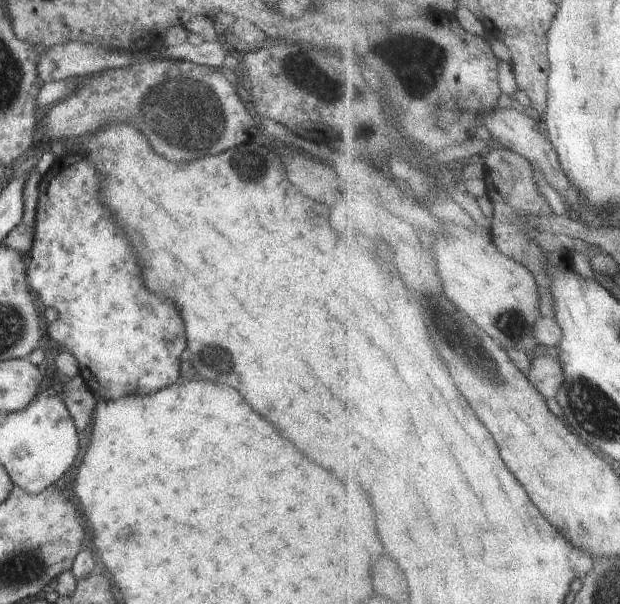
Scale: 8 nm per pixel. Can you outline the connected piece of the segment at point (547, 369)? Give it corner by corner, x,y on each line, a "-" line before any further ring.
538,357
533,360
529,378
548,399
557,398
566,381
564,365
559,357

